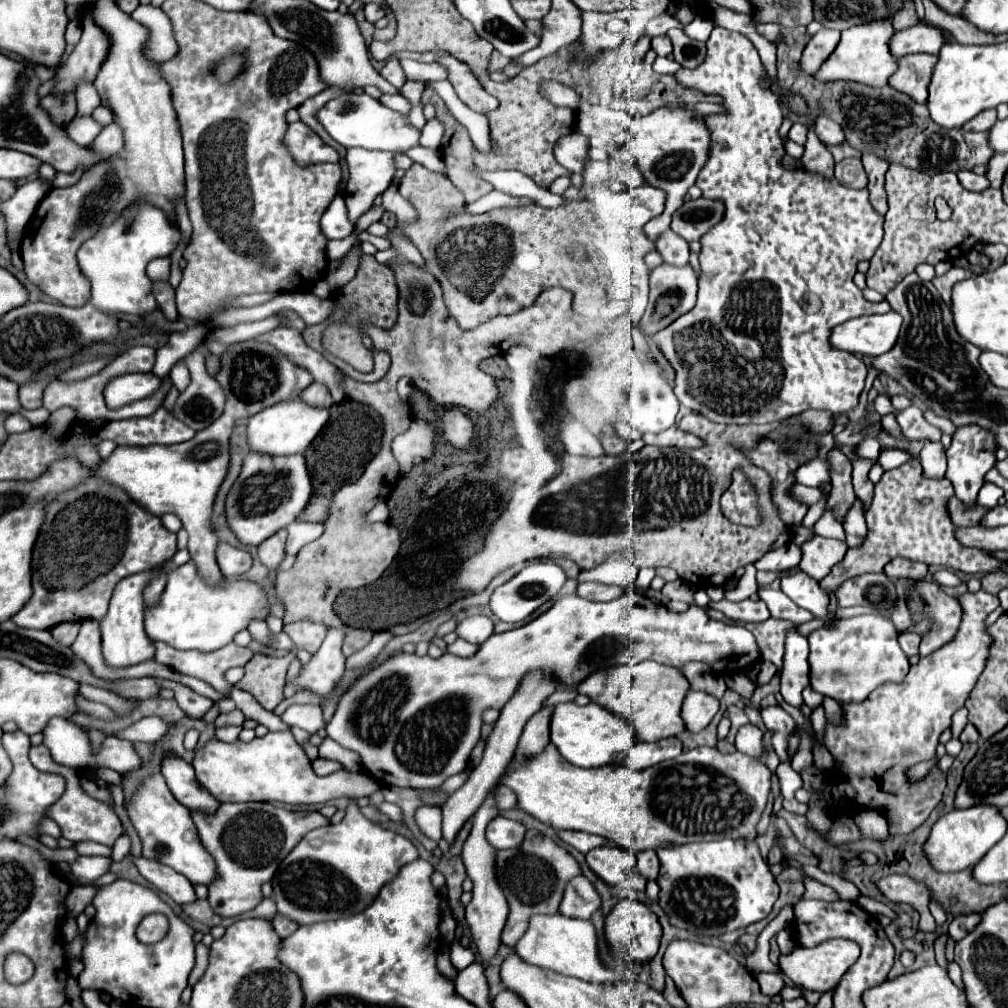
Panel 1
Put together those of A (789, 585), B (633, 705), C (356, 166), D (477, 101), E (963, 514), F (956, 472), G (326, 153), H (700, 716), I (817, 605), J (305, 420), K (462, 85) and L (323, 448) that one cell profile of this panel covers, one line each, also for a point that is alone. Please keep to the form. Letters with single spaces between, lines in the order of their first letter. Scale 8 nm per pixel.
A I
B
C
D K
E
F
G
H
J
L

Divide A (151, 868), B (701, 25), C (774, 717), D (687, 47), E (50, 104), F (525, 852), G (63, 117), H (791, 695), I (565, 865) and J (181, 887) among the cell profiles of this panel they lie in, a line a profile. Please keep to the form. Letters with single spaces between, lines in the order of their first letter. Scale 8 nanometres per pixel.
A J
B
C
D
E G
F I
H

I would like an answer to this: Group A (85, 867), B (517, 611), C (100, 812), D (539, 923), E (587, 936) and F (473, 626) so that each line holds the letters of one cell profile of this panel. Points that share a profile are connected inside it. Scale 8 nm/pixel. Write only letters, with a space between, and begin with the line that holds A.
A
B
C
D E
F

